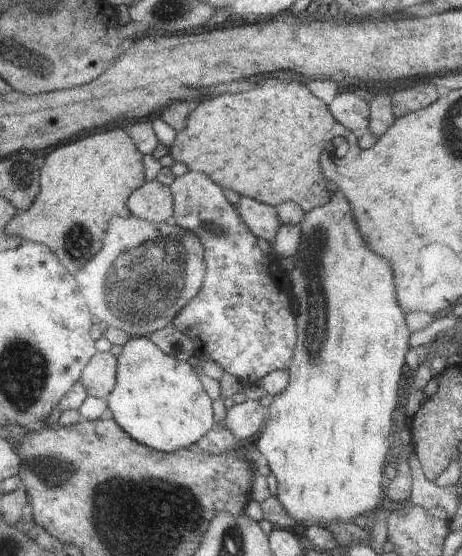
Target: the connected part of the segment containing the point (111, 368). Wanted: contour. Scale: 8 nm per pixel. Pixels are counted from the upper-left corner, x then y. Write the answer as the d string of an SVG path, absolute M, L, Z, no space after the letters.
M97 351L82 376L82 383L89 395L106 400L117 385L118 367L116 354Z

